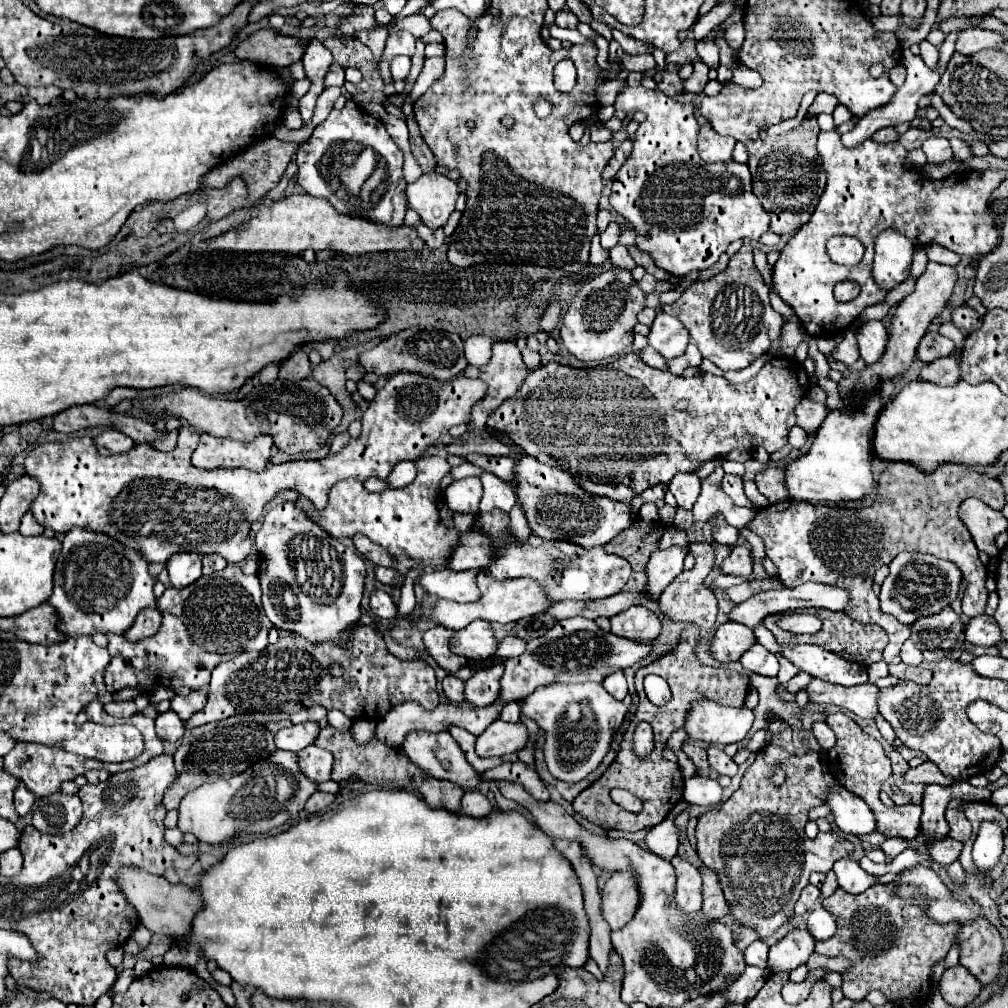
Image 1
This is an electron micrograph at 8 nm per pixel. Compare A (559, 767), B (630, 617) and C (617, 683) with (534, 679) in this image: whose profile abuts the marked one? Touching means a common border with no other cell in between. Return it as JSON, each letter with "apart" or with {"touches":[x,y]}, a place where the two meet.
{"A":{"touches":[560,682]},"B":{"touches":[630,638]},"C":{"touches":[611,673]}}

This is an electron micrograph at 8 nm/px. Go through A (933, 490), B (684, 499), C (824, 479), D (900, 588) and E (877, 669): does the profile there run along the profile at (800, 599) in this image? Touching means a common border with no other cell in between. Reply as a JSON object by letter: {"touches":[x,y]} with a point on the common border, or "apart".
{"A":{"touches":[828,584]},"B":"apart","C":"apart","D":"apart","E":"apart"}

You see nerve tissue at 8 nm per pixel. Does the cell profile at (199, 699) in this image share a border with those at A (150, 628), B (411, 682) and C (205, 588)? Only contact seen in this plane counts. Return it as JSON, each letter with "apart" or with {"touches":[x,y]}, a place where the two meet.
{"A":"apart","B":{"touches":[203,706]},"C":{"touches":[199,689]}}

